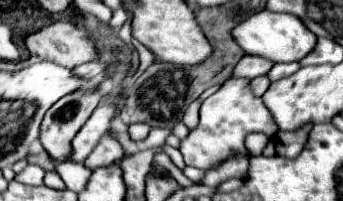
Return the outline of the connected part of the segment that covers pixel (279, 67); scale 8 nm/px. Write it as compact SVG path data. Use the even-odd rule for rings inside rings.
M275 63L273 67L271 67L271 71L267 73L267 77L271 79L271 81L279 81L279 79L283 79L283 77L289 77L291 73L295 73L299 69L299 63Z

